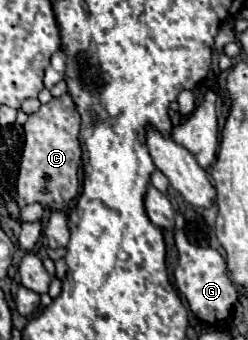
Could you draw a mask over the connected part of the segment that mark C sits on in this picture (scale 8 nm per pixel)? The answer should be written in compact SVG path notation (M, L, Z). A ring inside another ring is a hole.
M70 94L52 98L48 104L42 104L38 112L30 114L26 124L26 144L18 174L18 206L24 208L32 202L42 202L44 206L62 208L78 196L78 164L82 158L82 146L78 140L80 134L80 114Z

